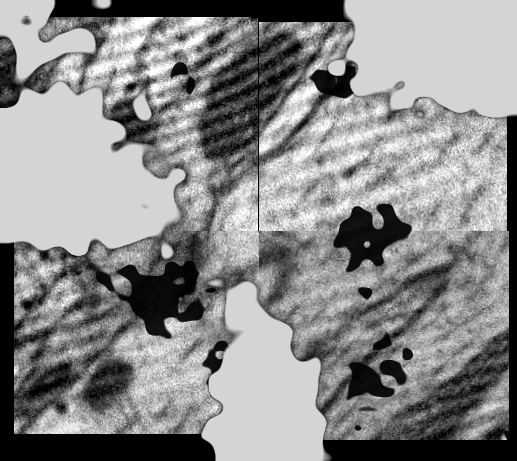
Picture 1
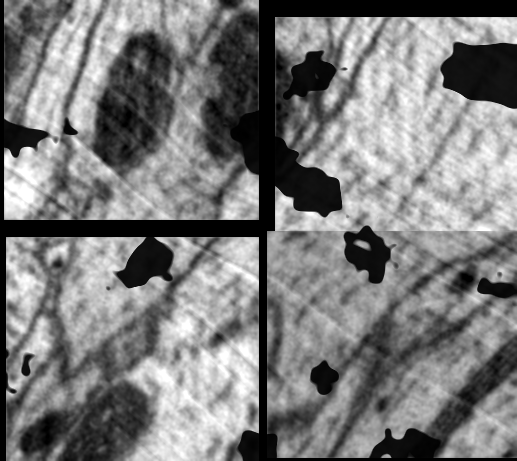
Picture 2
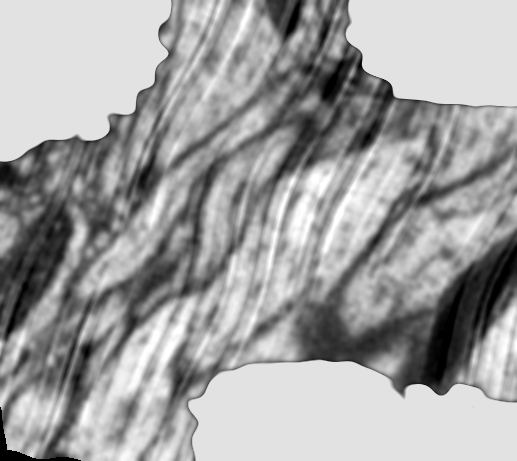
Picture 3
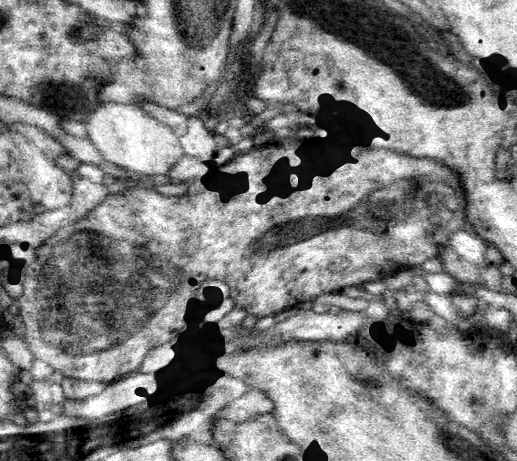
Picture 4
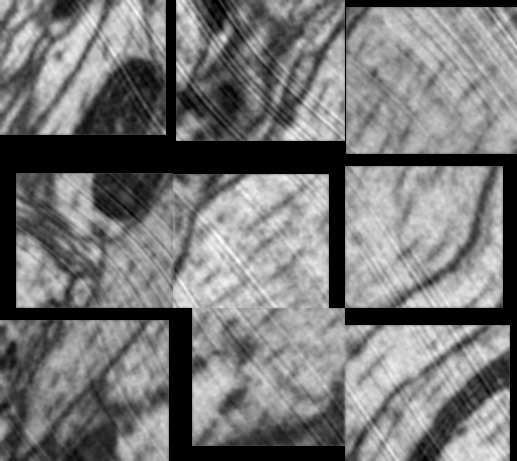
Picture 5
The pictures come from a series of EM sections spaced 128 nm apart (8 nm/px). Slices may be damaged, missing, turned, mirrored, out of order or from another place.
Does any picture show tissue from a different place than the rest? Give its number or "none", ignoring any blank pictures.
4

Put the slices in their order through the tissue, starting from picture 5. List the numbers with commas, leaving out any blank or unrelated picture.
5, 2, 1, 3

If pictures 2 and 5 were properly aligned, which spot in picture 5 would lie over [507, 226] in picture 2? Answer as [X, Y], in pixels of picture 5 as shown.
[469, 209]

